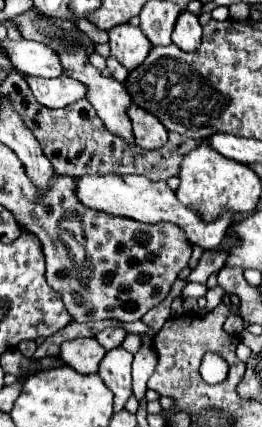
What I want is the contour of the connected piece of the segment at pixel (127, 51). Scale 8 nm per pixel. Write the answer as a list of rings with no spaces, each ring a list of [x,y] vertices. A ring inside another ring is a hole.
[[[121,24],[111,28],[109,46],[111,46],[111,56],[117,58],[117,62],[127,70],[135,70],[139,64],[143,64],[143,60],[153,48],[147,36],[143,36],[141,28],[131,24]]]

